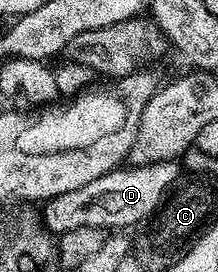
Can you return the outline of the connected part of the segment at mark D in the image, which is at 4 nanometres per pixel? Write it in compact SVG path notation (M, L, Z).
M178 161L150 162L147 166L127 164L111 170L82 188L73 188L73 192L61 192L61 196L47 199L41 206L42 225L55 236L77 228L97 228L104 232L119 232L127 228L123 226L134 228L151 215L163 194L179 179L179 165Z

